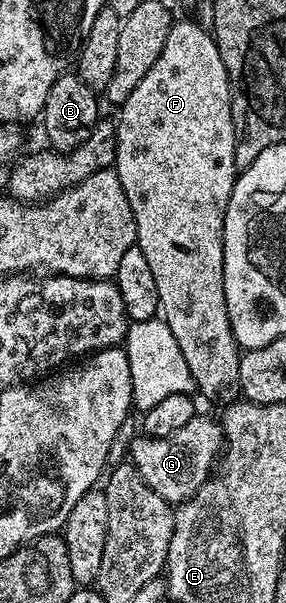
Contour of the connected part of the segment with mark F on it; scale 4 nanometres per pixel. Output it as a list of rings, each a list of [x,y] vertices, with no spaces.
[[[192,20],[174,21],[169,29],[167,44],[163,44],[163,52],[159,52],[159,60],[151,64],[151,72],[139,80],[139,88],[127,96],[125,102],[120,103],[121,115],[116,115],[117,123],[117,161],[115,169],[119,176],[119,184],[123,184],[123,192],[127,192],[127,204],[131,204],[131,212],[135,216],[137,229],[136,245],[143,252],[151,273],[155,275],[155,288],[159,288],[159,314],[165,319],[167,328],[171,328],[179,348],[183,352],[183,360],[187,360],[187,368],[191,368],[191,376],[197,381],[197,390],[207,397],[214,398],[222,404],[229,404],[241,394],[239,380],[239,364],[242,351],[239,349],[233,329],[227,316],[227,300],[223,292],[223,228],[225,227],[225,213],[227,204],[231,200],[233,185],[237,183],[239,173],[235,164],[235,124],[231,116],[231,100],[229,99],[229,77],[227,68],[219,56],[217,41],[206,27]]]

